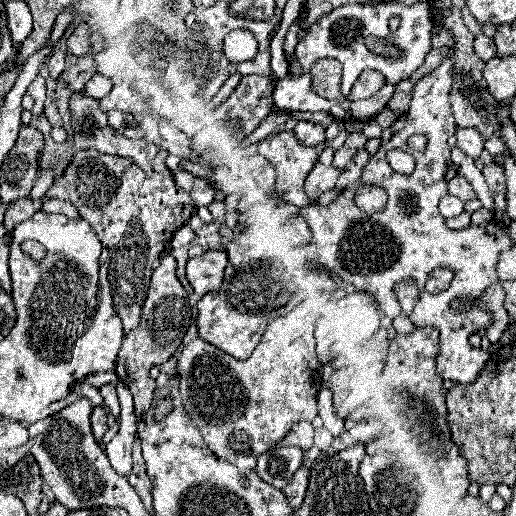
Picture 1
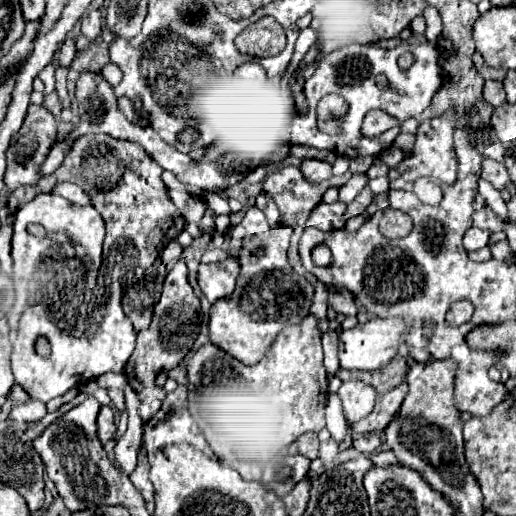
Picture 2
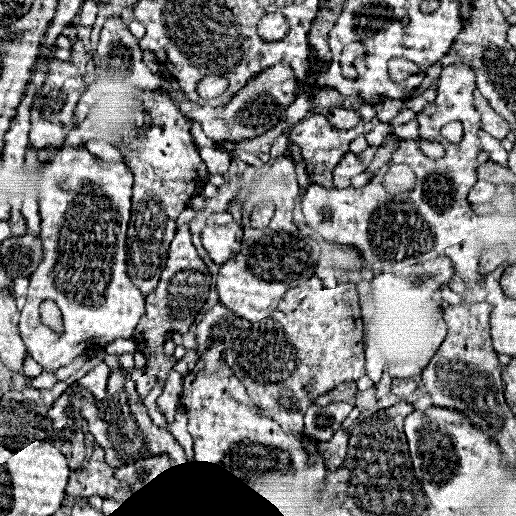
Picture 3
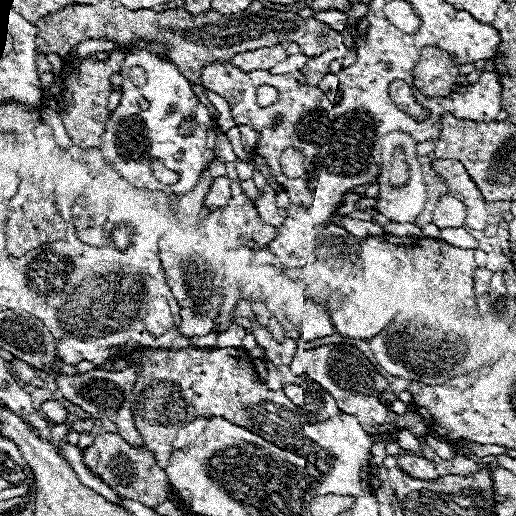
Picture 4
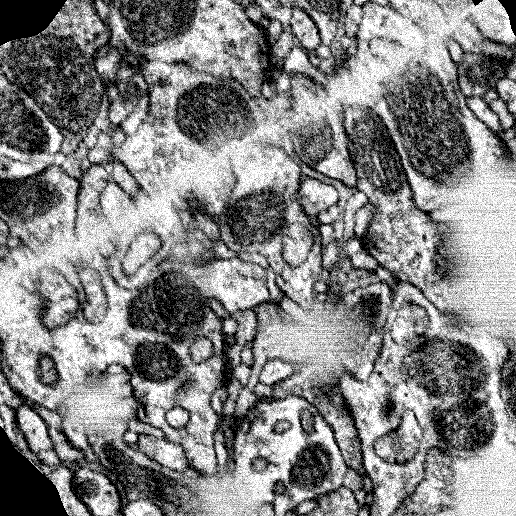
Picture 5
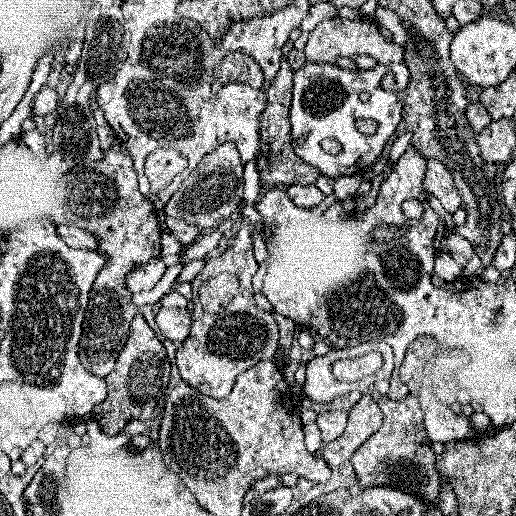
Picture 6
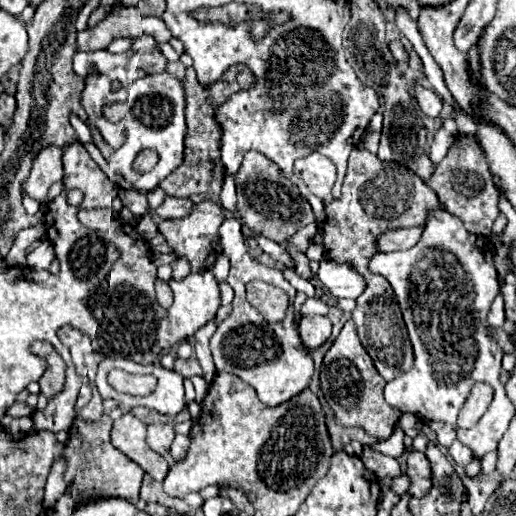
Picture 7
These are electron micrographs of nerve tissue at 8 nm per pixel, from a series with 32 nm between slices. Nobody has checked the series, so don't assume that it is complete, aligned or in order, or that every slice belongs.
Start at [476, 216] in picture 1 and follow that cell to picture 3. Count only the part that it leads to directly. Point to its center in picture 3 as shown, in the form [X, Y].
[505, 205]

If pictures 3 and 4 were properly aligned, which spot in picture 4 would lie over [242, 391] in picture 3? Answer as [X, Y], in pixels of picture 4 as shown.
[462, 378]

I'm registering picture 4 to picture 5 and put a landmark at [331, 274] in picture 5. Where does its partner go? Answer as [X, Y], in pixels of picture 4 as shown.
[250, 306]

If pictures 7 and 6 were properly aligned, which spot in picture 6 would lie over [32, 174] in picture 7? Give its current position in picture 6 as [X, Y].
[453, 183]

